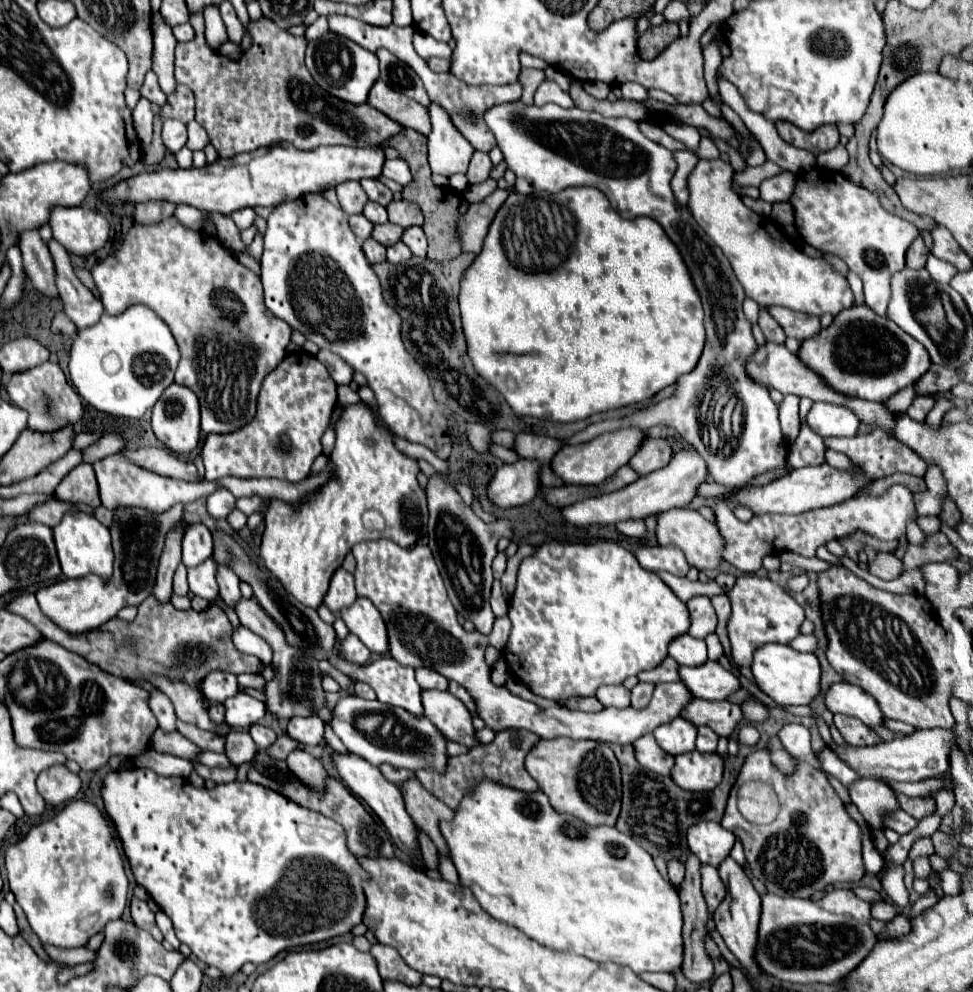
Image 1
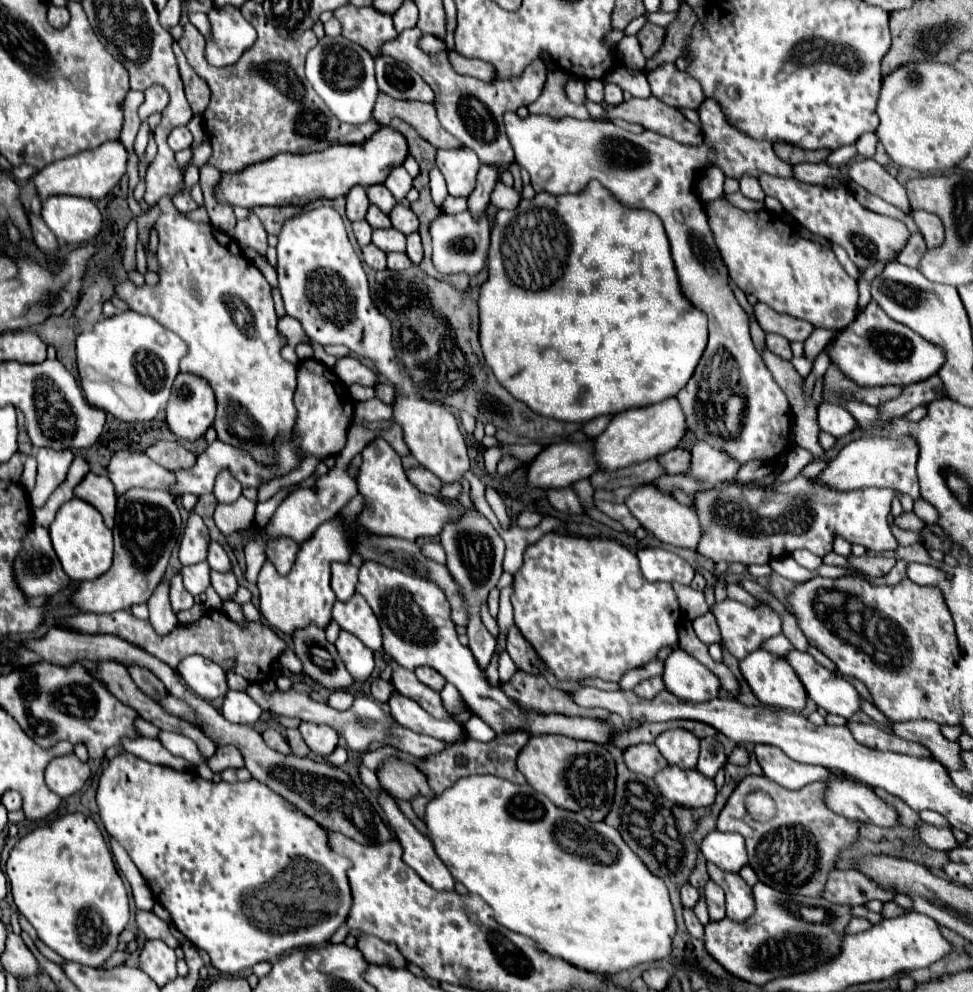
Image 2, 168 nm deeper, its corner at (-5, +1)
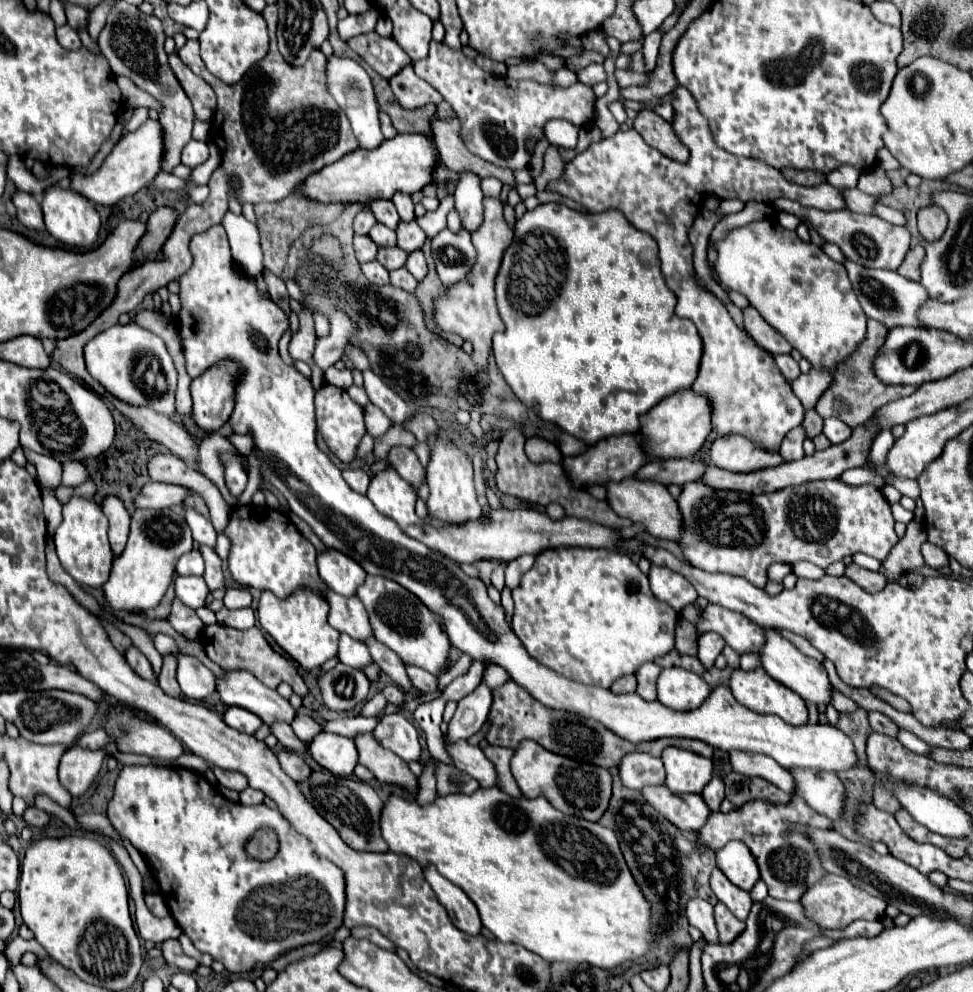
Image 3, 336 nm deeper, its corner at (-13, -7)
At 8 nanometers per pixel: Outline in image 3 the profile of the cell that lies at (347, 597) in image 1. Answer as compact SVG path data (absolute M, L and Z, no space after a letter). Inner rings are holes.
M326 550L318 554L316 562L320 578L326 582L330 590L334 590L340 596L356 596L356 590L366 580L366 572L362 570L362 566L342 552Z

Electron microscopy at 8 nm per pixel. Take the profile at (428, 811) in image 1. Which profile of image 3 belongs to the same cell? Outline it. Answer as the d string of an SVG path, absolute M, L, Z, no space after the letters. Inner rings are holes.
M370 732L356 736L354 742L360 754L360 764L366 766L380 782L394 784L394 786L408 790L410 794L416 794L418 778L410 772L408 764L402 758L382 748Z

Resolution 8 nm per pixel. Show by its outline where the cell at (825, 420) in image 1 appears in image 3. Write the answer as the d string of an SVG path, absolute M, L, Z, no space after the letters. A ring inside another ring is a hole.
M826 418L822 432L826 434L826 438L828 438L832 444L838 444L838 442L844 442L844 440L850 438L852 428L850 428L848 424L844 424L842 420L838 420L838 418Z

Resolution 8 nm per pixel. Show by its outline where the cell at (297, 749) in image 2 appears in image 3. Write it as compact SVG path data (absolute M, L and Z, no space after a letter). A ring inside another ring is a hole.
M272 724L272 734L278 738L278 742L280 742L284 748L288 748L288 750L292 750L292 752L306 752L306 750L308 750L308 744L302 742L302 740L294 734L294 730L290 728L290 724Z

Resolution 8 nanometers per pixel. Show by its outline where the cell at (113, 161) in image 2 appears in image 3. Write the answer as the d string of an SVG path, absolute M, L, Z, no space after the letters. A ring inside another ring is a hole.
M146 120L146 124L142 124L142 128L120 138L120 142L104 158L104 162L98 170L94 170L90 174L72 174L70 188L74 192L80 192L86 200L90 200L94 204L112 206L118 200L136 194L140 188L148 186L158 176L160 156L162 156L160 124L156 120Z

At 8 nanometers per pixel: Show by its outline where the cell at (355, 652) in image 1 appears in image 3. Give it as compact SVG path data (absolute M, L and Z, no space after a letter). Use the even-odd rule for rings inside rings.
M348 634L340 636L338 658L340 658L342 664L352 666L356 670L362 670L366 664L372 664L372 656L368 652L368 646L364 642L358 642L358 640L350 638Z

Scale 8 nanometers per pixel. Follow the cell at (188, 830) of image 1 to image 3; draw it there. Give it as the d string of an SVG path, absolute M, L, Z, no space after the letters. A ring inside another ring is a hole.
M156 764L124 766L108 808L108 818L116 832L148 862L170 914L182 932L200 952L222 962L228 972L252 972L256 964L268 964L292 948L320 942L328 934L334 934L344 922L344 872L330 860L318 856L314 844L306 840L306 836L298 834L278 808L268 808L264 802L244 806L240 802L226 800L202 774L182 766L164 768ZM260 828L274 830L278 836L278 852L266 862L256 860L246 852L248 840Z

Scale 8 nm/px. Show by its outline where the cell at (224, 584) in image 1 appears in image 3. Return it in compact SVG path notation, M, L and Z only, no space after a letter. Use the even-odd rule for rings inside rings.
M184 508L186 510L186 522L192 530L192 536L196 542L204 544L204 546L210 546L210 548L216 548L216 530L212 528L210 520L206 520L204 516L200 516L196 510L192 508Z

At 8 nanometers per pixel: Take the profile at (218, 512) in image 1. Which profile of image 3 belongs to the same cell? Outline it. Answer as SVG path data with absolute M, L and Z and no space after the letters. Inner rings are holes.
M220 454L220 458L222 458L224 468L226 468L224 470L224 474L226 474L226 486L228 486L230 494L234 498L238 498L244 492L244 488L246 488L246 480L248 480L246 470L242 468L240 458L234 456L234 454Z

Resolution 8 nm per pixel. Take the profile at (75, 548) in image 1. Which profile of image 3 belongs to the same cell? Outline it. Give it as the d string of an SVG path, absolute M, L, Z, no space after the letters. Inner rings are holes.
M74 496L68 504L64 504L62 510L62 524L58 526L54 534L56 554L60 558L62 568L80 584L90 588L100 588L108 576L110 576L110 564L112 564L112 550L108 542L108 520L100 506L94 500Z

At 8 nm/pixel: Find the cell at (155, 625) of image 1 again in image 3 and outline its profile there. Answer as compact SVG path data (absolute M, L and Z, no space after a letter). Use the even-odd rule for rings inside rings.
M212 624L212 626L204 628L200 638L202 638L202 646L204 646L206 654L216 664L220 664L224 670L248 670L268 688L276 688L280 682L288 682L296 694L300 694L300 696L308 694L308 688L306 688L302 676L298 674L294 660L278 654L256 626L250 630L236 630L226 624Z

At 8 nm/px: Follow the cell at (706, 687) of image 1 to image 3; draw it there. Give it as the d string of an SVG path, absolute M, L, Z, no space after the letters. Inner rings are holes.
M664 668L658 678L658 700L674 710L694 710L704 704L712 688L708 682L684 668Z

